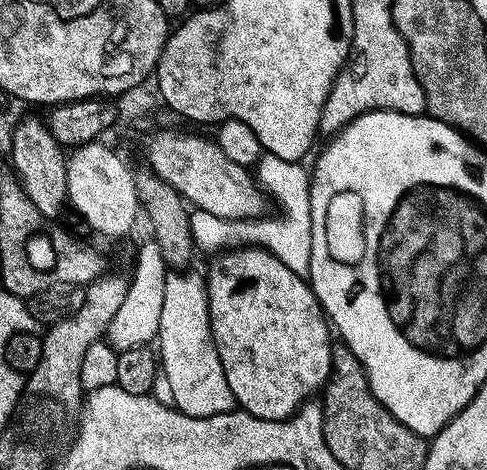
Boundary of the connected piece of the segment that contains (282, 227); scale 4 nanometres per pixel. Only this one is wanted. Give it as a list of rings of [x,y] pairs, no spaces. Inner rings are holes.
[[[263,152],[256,162],[256,180],[267,194],[278,200],[282,208],[279,217],[251,217],[248,221],[233,221],[212,215],[203,209],[194,209],[190,214],[190,226],[194,244],[199,250],[230,251],[235,247],[257,247],[267,249],[288,271],[304,278],[310,276],[312,259],[312,211],[310,210],[310,175],[302,161],[280,159],[276,155]]]

